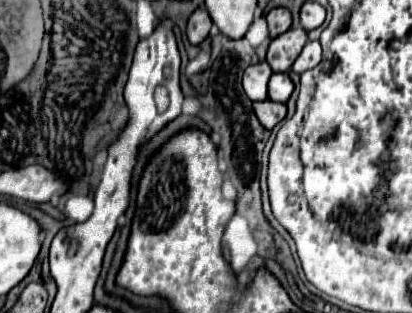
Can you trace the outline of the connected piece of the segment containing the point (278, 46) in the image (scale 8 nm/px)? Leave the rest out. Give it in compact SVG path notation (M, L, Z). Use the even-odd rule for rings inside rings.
M293 27L287 33L275 37L267 51L267 63L275 73L285 73L291 69L293 61L299 57L303 45L307 43L307 31L303 27Z

